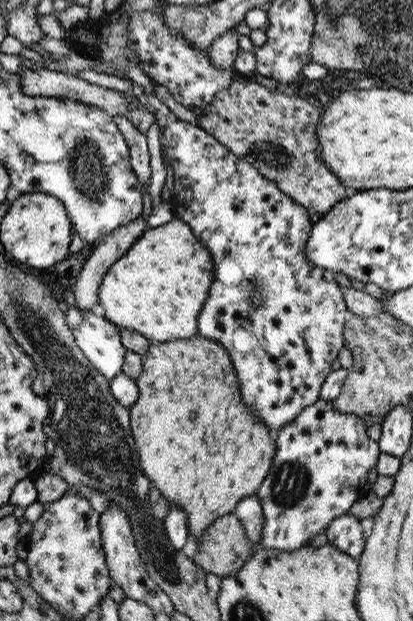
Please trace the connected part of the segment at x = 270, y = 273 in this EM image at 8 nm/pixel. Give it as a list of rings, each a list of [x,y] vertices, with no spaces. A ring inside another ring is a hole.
[[[177,119],[169,126],[165,126],[163,136],[161,136],[161,147],[165,151],[169,167],[173,169],[173,183],[176,193],[173,197],[175,203],[172,208],[173,215],[188,223],[197,239],[209,251],[213,251],[212,258],[217,259],[217,287],[212,287],[213,299],[209,299],[209,307],[205,307],[205,315],[201,315],[201,331],[197,331],[197,333],[201,334],[201,336],[205,335],[213,337],[213,339],[219,339],[221,344],[227,347],[227,351],[231,351],[229,356],[231,356],[231,362],[241,385],[244,405],[251,408],[255,412],[255,416],[259,416],[268,425],[268,429],[272,431],[273,436],[276,437],[287,423],[294,421],[301,414],[301,410],[320,399],[320,392],[323,390],[324,383],[331,372],[331,361],[335,361],[337,353],[343,349],[343,325],[345,325],[345,313],[347,313],[348,305],[345,305],[346,301],[343,301],[341,287],[333,277],[335,272],[331,273],[325,268],[317,267],[305,255],[305,246],[308,245],[309,234],[312,233],[313,221],[316,218],[303,204],[297,203],[287,192],[281,191],[276,183],[263,175],[255,165],[249,164],[247,160],[240,159],[233,151],[229,150],[229,147],[222,144],[213,134],[209,134],[197,124],[194,125]]]

